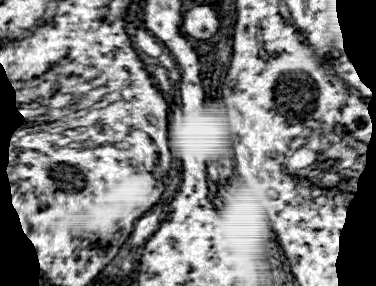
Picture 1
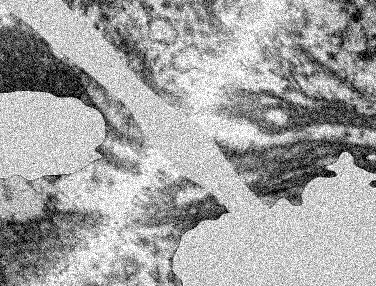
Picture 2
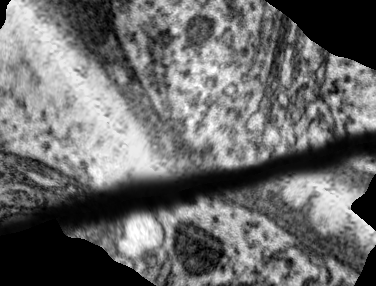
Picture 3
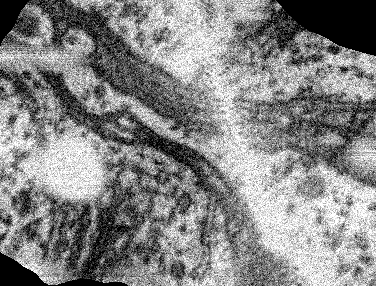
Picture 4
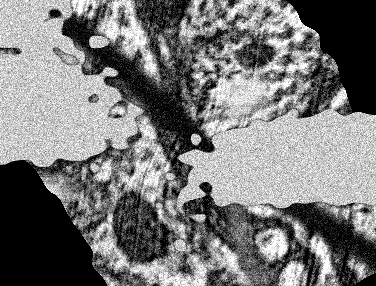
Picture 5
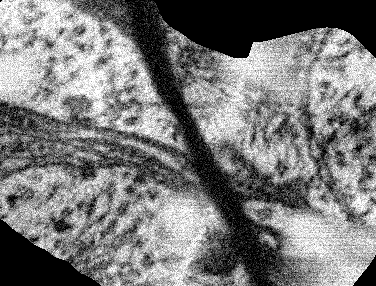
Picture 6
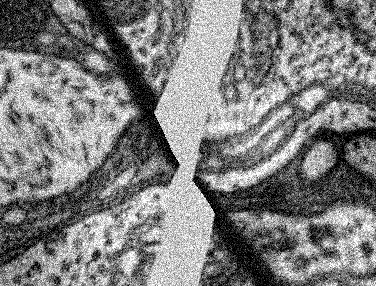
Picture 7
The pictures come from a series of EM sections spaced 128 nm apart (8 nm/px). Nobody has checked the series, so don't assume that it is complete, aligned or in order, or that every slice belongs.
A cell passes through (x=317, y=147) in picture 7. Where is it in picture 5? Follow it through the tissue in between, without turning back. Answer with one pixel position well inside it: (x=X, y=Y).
(x=273, y=245)

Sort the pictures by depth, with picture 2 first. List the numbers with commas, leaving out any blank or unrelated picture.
2, 6, 4, 3, 5, 1, 7

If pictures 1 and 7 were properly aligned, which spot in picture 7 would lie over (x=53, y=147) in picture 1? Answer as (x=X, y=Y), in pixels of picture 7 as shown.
(x=157, y=8)

